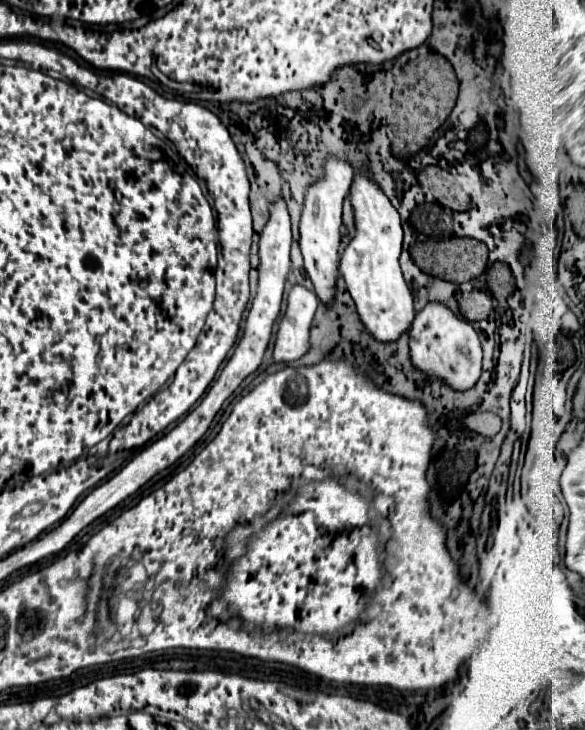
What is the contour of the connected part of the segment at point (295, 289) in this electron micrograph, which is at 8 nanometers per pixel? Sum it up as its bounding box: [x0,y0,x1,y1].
[274,284,318,362]

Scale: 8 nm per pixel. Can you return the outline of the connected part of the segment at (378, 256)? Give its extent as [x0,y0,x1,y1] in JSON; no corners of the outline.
[340,168,416,342]

